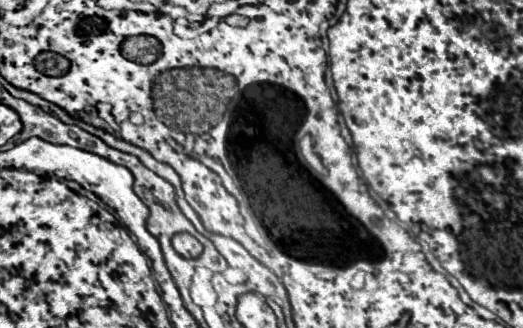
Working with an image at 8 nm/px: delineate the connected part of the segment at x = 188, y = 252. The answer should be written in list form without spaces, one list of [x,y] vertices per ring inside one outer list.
[[[186,232],[176,234],[176,236],[172,238],[172,246],[174,246],[174,250],[176,250],[180,256],[184,256],[184,258],[196,258],[196,256],[202,252],[202,244],[200,244],[194,236],[190,236],[190,234],[186,234]]]

